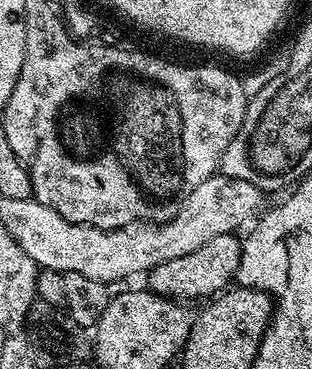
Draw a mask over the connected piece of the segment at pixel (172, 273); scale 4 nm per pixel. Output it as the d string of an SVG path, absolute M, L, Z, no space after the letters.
M236 234L211 237L211 241L207 241L207 245L199 245L195 253L187 253L187 257L175 257L175 261L163 261L163 265L148 272L148 290L178 301L205 301L216 296L236 280L242 244L242 240L237 238Z

